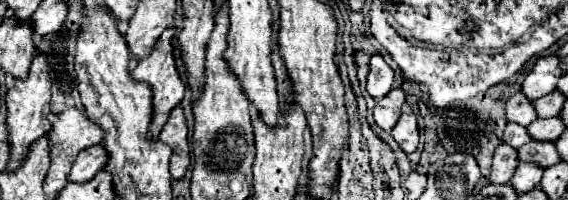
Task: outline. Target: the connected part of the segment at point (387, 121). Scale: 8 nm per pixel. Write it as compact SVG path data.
M393 88L387 96L383 96L377 102L377 106L373 110L375 122L383 130L391 130L395 126L395 122L399 120L399 114L403 110L403 104L405 104L405 92L401 88Z

